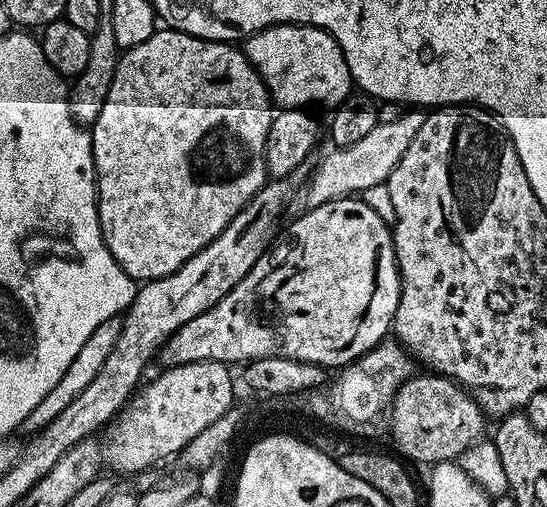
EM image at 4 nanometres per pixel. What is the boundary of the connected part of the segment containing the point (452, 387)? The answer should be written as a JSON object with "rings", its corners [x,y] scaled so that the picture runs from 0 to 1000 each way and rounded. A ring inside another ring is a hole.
{"rings":[[[795,734],[768,736],[737,753],[724,773],[713,811],[722,886],[740,905],[755,903],[761,911],[835,909],[857,882],[883,866],[888,821],[861,775],[839,755]]]}

